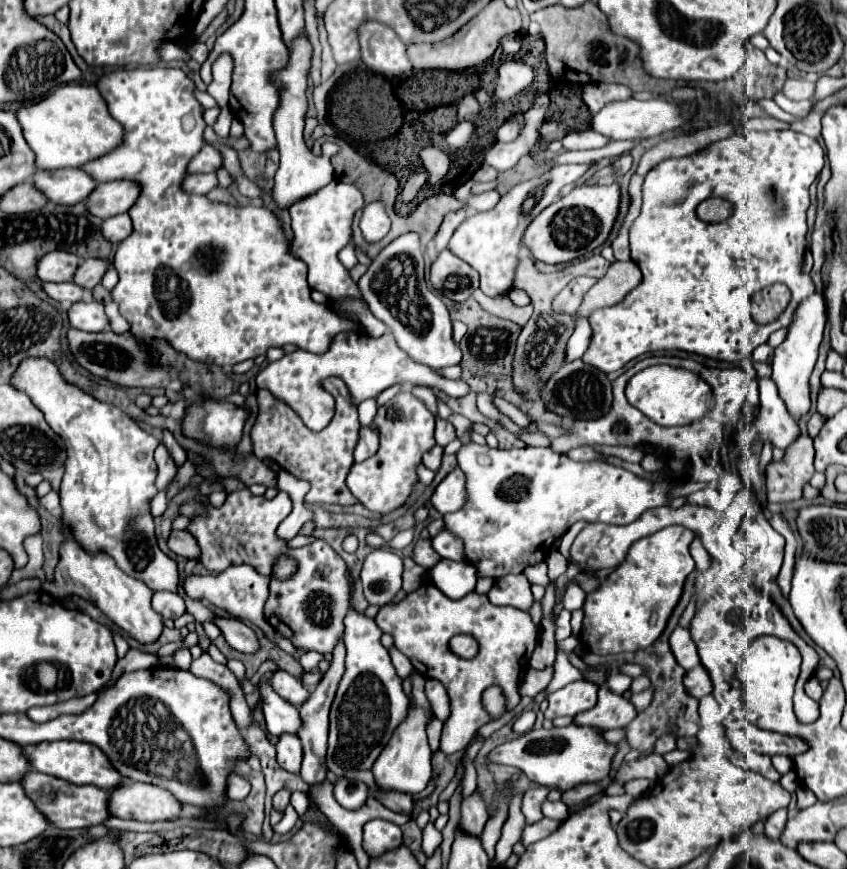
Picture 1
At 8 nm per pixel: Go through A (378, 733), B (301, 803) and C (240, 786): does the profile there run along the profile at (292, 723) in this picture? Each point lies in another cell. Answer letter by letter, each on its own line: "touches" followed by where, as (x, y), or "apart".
A: apart
B: apart
C: apart

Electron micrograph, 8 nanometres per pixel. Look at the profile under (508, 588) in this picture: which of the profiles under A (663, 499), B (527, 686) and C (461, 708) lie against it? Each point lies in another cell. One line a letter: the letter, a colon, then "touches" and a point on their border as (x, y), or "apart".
A: touches (508, 573)
B: apart
C: touches (505, 606)

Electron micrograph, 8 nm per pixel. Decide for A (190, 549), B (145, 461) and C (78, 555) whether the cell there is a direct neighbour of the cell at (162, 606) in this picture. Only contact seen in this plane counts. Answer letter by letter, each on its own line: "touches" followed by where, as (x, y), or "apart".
A: apart
B: touches (165, 590)
C: touches (154, 609)

